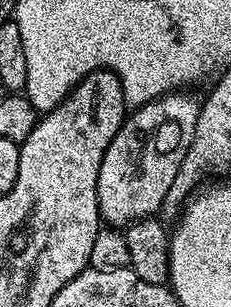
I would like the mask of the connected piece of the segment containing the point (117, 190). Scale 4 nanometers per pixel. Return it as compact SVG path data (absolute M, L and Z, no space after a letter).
M163 94L145 106L135 107L110 140L110 148L102 156L102 168L98 168L98 208L109 227L124 228L141 218L153 217L163 207L166 192L170 192L170 184L174 184L174 176L186 160L200 115L200 102L188 94Z

